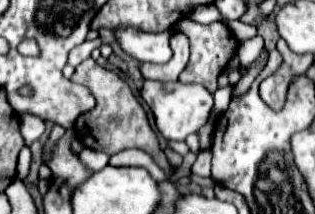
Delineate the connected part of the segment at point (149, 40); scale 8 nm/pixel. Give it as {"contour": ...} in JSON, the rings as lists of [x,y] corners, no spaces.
{"contour":[[[114,27],[114,37],[120,49],[140,63],[166,63],[172,57],[168,39],[172,31],[146,33],[134,27]]]}

